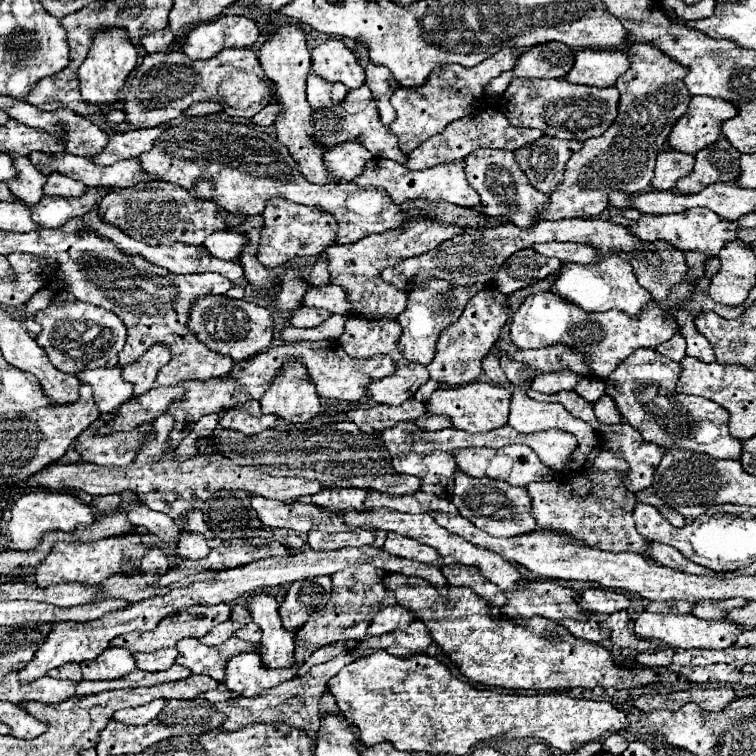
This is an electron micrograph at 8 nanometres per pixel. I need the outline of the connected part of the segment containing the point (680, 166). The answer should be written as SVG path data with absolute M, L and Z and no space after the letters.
M666 150L656 158L652 186L656 190L672 190L676 186L676 180L686 176L692 170L692 166L694 166L694 156Z

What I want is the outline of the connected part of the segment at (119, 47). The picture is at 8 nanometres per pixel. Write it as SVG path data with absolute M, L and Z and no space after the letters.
M104 26L94 30L88 56L78 68L82 100L90 104L112 104L114 100L118 100L118 90L126 82L126 76L136 68L136 62L138 62L138 48L132 44L128 30L118 26L114 28Z

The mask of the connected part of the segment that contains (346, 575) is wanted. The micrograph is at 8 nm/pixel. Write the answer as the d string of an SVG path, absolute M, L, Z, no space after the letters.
M356 564L352 568L344 568L344 570L336 572L336 576L332 576L332 596L330 596L326 608L312 612L312 618L308 618L304 628L300 628L300 632L294 634L294 646L296 646L294 648L294 662L296 664L302 664L314 650L318 650L318 648L322 648L326 644L346 642L346 640L356 640L356 642L364 640L364 636L368 632L368 624L372 622L372 616L376 616L376 612L380 612L380 608L396 604L394 592L390 592L382 584L380 576L384 576L384 570L380 570L380 568L372 566L372 564Z

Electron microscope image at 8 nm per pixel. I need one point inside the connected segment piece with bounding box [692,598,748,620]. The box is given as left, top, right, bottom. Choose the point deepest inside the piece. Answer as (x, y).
(711, 609)

